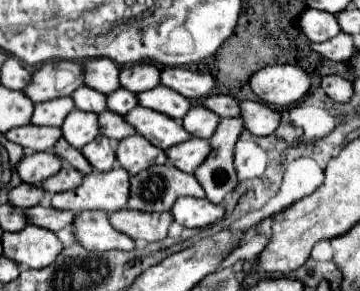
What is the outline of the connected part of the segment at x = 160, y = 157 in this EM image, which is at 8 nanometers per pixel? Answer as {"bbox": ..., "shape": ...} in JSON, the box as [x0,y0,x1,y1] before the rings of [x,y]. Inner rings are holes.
{"bbox":[115,135,167,175],"shape":[[[131,135],[127,139],[121,139],[115,155],[117,155],[119,165],[129,175],[137,175],[139,171],[143,171],[151,165],[167,163],[165,151],[157,149],[155,145],[149,145],[141,135]]]}

